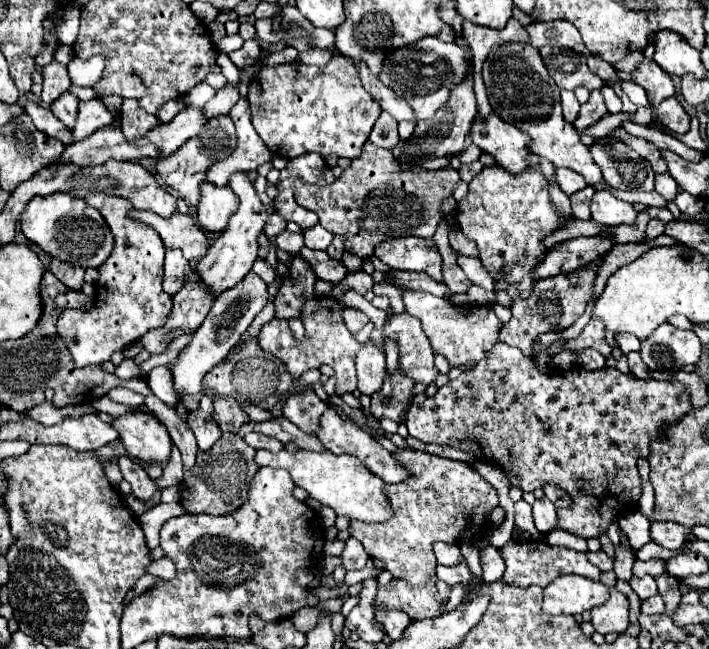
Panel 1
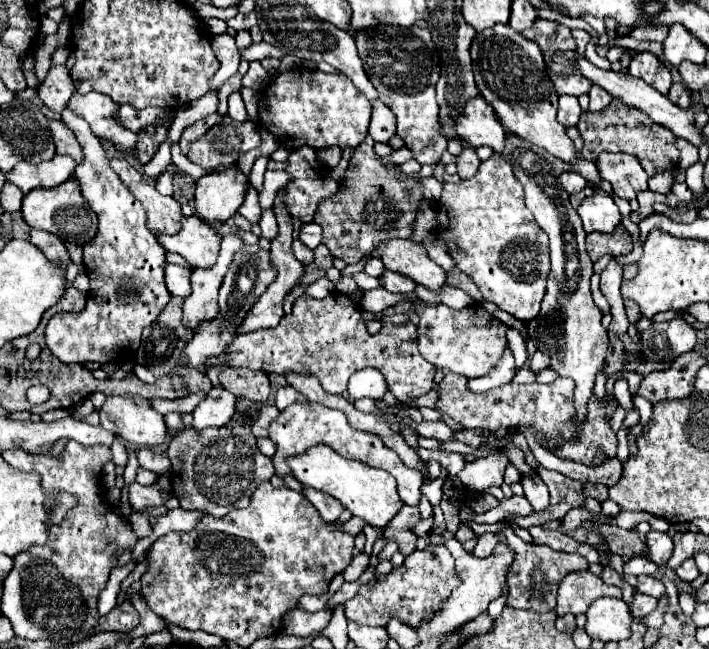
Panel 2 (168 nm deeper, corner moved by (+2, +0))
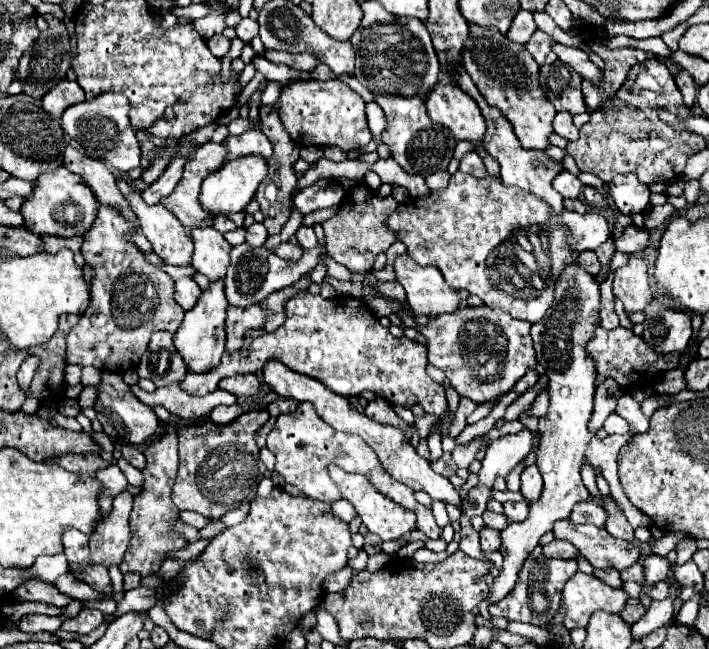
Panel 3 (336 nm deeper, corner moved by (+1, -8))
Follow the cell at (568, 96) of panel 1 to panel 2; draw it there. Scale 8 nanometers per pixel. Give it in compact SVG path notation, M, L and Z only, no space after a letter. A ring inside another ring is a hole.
M559 96L559 114L557 114L557 120L563 124L563 126L575 126L579 122L579 116L581 116L581 106L577 102L575 96Z

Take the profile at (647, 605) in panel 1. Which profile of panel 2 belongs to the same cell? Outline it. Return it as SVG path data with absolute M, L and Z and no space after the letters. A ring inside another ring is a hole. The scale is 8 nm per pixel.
M635 592L635 598L633 598L633 604L631 604L631 614L635 618L641 618L641 616L647 616L651 614L655 608L657 608L657 598L651 598L647 594L639 594Z

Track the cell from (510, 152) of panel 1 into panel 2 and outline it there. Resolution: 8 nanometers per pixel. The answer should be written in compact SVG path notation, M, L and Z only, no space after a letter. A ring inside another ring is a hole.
M481 96L467 100L463 114L457 118L455 132L471 148L489 146L495 154L501 154L507 142L507 132L503 124L499 124L493 108Z

